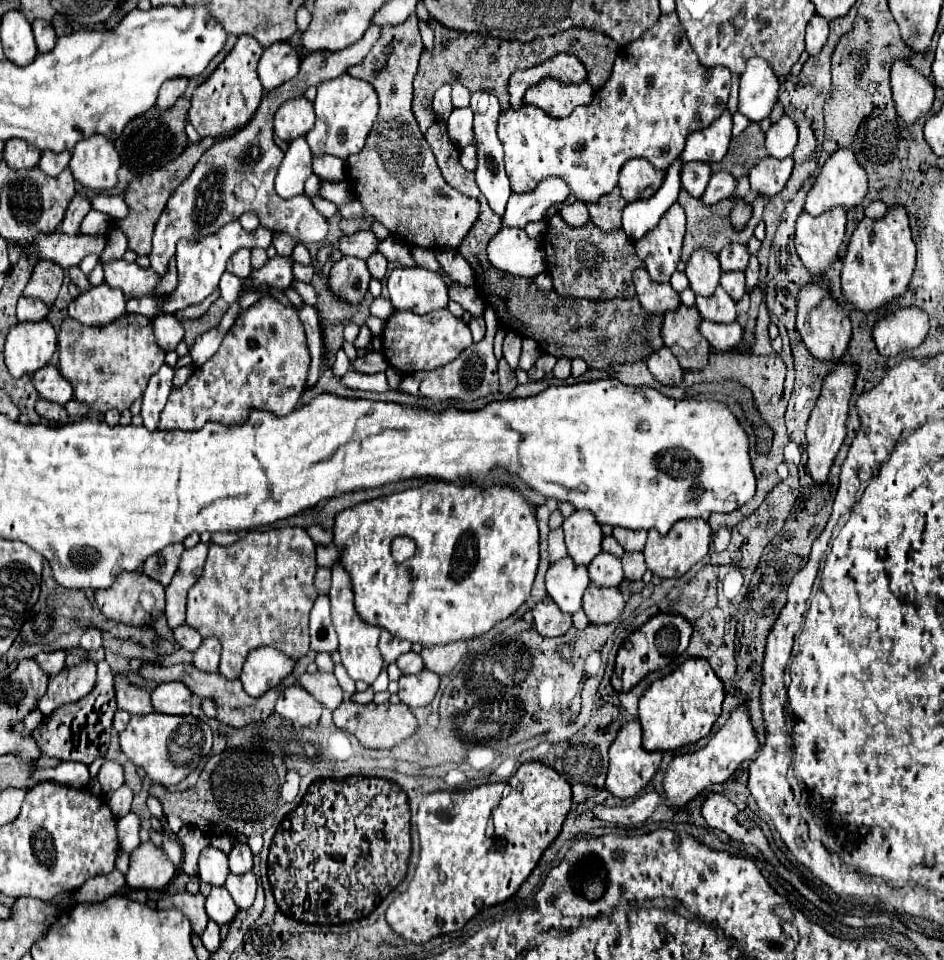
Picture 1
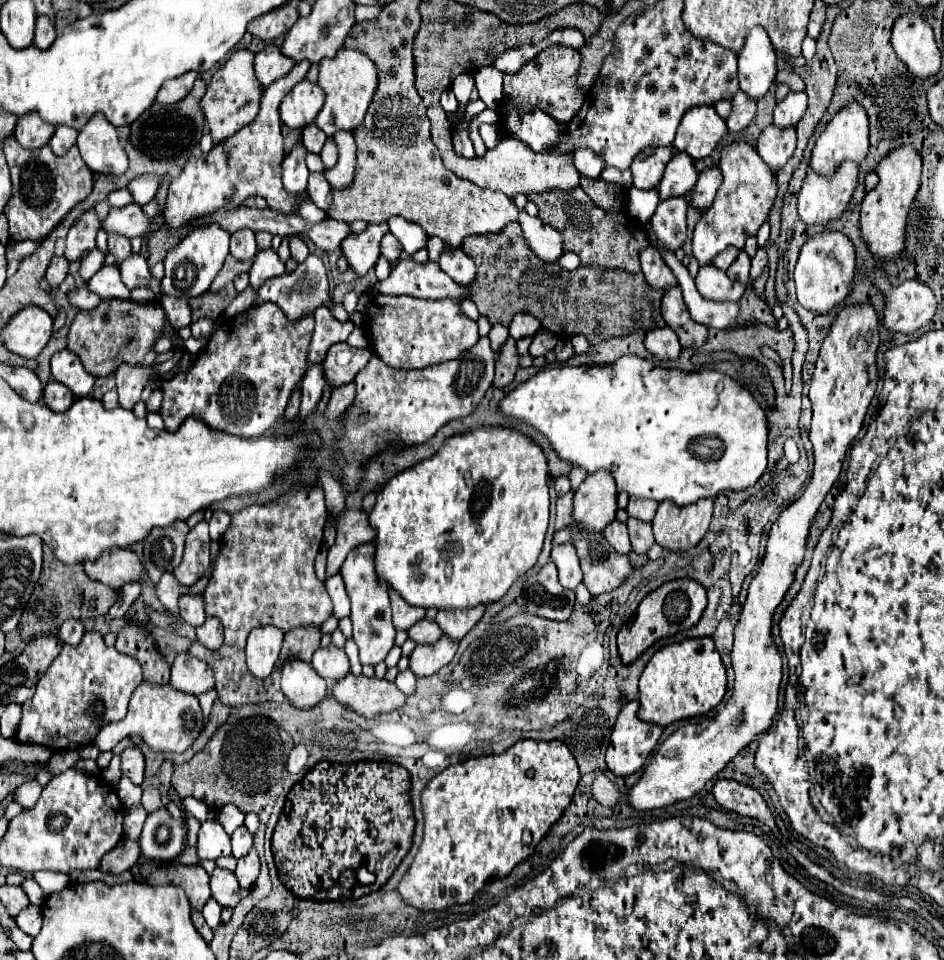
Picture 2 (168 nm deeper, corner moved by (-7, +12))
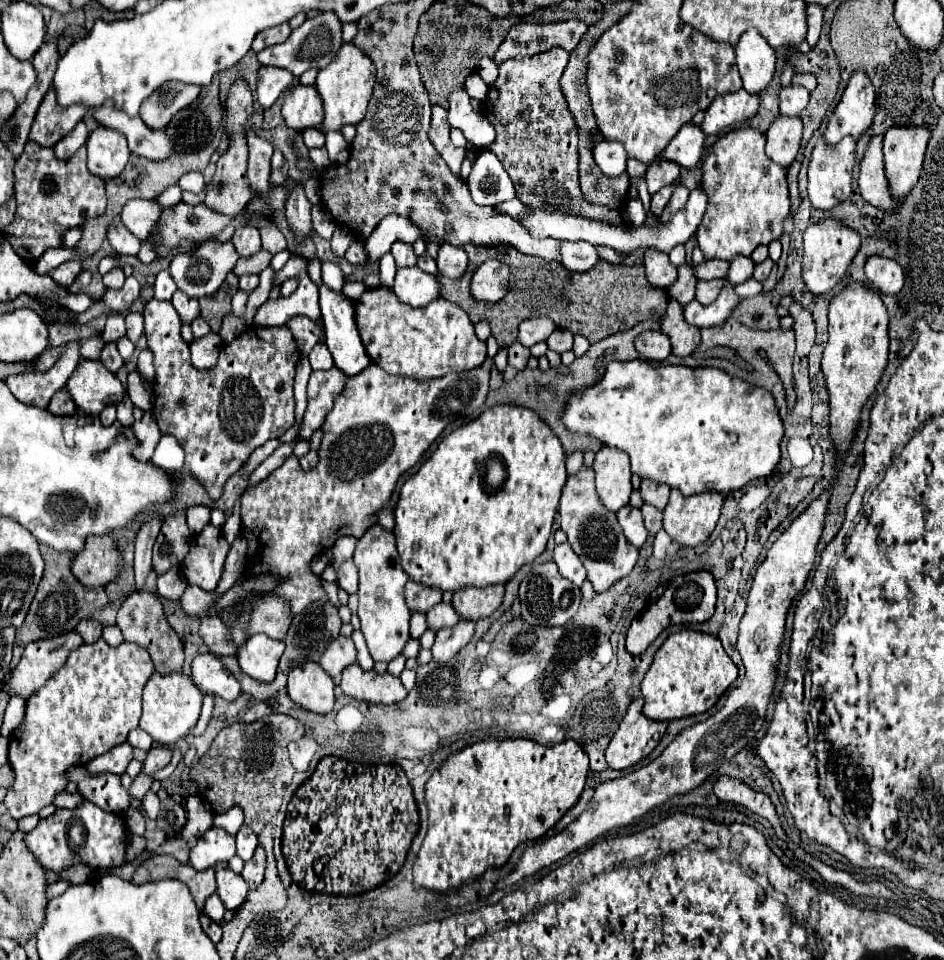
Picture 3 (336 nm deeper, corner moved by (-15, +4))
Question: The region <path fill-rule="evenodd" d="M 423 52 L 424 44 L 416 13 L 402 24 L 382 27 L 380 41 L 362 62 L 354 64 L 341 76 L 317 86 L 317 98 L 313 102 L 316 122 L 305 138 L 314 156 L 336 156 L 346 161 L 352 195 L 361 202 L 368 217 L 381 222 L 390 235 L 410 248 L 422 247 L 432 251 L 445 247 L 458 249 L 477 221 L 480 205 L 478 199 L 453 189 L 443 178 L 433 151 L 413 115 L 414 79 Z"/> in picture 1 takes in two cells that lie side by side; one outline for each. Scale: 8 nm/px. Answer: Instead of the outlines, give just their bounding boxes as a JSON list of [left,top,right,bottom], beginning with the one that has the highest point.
[[346,13,480,251],[305,72,379,161]]

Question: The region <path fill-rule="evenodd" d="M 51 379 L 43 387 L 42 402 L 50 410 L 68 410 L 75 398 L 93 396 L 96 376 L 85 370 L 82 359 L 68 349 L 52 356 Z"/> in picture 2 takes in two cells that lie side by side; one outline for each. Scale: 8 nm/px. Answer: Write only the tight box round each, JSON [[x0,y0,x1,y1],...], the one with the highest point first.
[[51,349,97,398],[42,378,75,412]]

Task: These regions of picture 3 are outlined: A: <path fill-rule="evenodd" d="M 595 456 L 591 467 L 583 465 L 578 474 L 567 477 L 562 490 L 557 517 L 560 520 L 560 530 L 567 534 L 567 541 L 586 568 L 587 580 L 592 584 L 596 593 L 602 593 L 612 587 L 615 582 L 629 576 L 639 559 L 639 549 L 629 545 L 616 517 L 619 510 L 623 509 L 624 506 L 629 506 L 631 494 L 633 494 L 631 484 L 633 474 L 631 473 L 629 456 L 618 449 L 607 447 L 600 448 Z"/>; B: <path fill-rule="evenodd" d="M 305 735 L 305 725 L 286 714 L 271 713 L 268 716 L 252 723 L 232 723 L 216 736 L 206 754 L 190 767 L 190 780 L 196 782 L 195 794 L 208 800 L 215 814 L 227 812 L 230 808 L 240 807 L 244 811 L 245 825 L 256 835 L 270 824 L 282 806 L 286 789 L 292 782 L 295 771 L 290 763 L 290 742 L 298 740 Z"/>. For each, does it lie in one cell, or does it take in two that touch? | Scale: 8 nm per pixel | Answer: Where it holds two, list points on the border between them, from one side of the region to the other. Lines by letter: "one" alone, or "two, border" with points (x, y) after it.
A: two, border (592, 466), (594, 488), (598, 501), (606, 509), (615, 513)
B: one

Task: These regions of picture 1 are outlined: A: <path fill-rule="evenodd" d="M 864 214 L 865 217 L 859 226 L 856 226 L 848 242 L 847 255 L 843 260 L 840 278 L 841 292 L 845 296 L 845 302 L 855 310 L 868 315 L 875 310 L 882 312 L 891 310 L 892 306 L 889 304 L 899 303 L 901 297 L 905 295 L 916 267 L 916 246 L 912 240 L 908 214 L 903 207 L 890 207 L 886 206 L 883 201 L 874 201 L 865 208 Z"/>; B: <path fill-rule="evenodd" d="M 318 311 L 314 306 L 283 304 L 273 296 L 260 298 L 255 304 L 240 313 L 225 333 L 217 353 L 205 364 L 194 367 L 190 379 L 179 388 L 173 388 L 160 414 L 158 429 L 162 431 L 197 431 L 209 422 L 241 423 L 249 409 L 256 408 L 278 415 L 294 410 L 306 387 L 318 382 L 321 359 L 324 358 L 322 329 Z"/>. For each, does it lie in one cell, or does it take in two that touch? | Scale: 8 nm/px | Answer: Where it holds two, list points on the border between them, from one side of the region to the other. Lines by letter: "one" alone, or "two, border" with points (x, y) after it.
A: two, border (889, 206), (883, 218), (870, 219), (865, 217)
B: two, border (290, 306), (304, 330), (310, 354), (311, 364), (307, 375), (307, 386)

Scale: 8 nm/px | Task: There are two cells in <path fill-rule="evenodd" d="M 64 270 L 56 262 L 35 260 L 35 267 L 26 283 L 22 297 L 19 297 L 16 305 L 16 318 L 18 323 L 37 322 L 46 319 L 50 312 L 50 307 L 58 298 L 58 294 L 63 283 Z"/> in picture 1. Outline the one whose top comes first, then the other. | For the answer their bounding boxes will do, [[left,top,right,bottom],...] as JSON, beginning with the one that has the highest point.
[[22,260,64,307],[16,297,50,323]]

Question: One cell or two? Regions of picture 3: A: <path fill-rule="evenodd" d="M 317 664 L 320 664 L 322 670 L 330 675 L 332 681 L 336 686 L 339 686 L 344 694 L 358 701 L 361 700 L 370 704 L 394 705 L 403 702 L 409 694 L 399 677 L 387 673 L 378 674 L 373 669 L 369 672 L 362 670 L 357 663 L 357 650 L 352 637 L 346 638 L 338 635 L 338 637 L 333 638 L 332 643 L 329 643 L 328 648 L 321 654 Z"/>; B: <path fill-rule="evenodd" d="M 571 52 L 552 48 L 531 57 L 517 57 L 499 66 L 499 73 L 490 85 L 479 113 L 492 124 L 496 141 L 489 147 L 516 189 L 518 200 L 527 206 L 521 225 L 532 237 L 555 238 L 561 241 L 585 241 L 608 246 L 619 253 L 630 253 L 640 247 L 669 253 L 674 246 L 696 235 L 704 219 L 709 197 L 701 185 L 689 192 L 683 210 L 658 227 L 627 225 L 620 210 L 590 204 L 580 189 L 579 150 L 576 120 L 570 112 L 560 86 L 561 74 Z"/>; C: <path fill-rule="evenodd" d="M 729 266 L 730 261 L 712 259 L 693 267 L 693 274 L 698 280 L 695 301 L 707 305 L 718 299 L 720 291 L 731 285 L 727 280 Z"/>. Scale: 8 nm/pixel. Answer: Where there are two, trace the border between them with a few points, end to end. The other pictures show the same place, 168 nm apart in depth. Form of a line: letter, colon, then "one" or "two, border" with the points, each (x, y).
A: two, border (356, 663), (351, 663), (341, 672), (338, 685)
B: two, border (527, 207), (560, 210), (568, 214), (598, 218), (616, 225), (625, 224)
C: two, border (726, 279), (712, 279), (698, 280)

